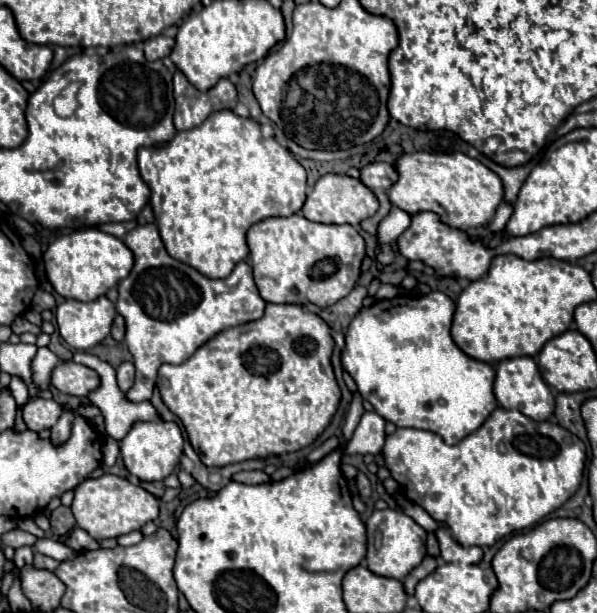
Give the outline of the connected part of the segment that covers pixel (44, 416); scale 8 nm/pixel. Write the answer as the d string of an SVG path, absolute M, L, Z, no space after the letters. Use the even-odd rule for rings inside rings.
M29 398L21 410L23 422L27 424L29 430L35 432L51 428L59 420L61 412L63 408L55 400L43 400L43 398Z

